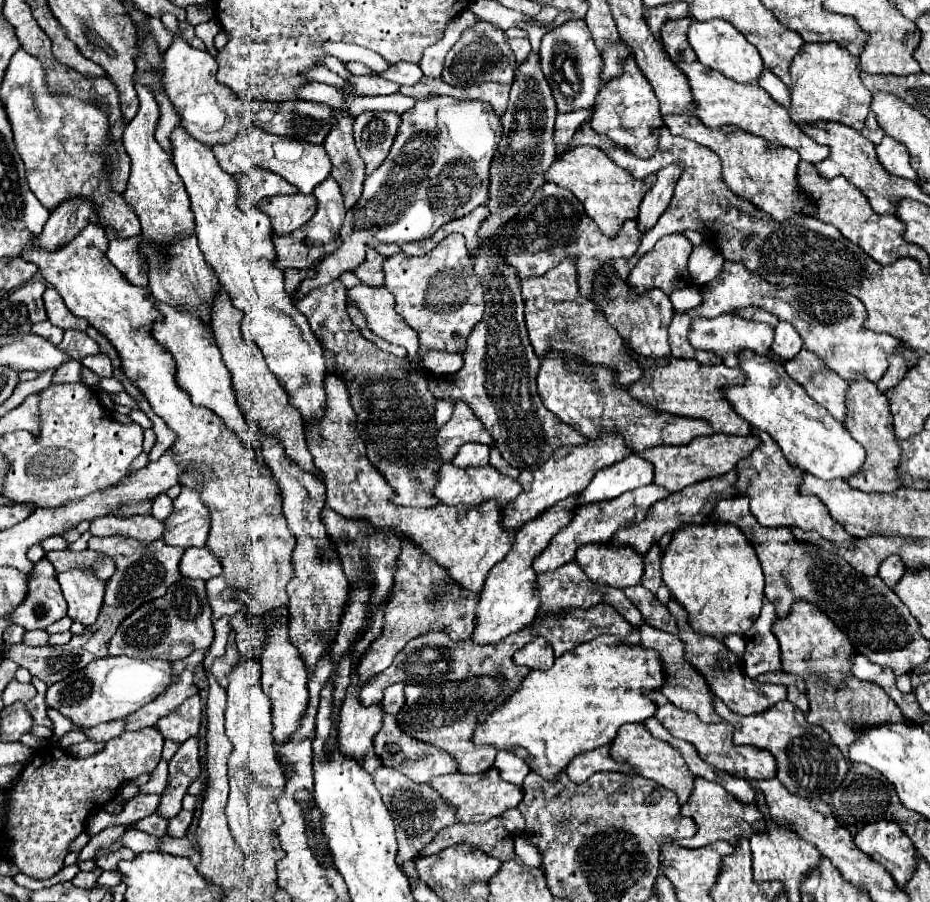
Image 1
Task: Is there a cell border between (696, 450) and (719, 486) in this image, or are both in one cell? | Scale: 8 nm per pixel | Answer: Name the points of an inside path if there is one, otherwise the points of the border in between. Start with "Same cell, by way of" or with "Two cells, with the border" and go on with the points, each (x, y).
Two cells, with the border (672, 494), (682, 491), (685, 487), (693, 485), (693, 483), (698, 483), (711, 477), (720, 477), (725, 473), (729, 473), (729, 471), (736, 470)

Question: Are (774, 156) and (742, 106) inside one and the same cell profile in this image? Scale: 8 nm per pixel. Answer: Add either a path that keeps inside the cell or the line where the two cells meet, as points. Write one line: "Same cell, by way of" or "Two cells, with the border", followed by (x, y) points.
Two cells, with the border (695, 114), (711, 129), (720, 129), (722, 126), (735, 128), (736, 130), (763, 138), (766, 144), (770, 146), (794, 149), (799, 153), (800, 160)

